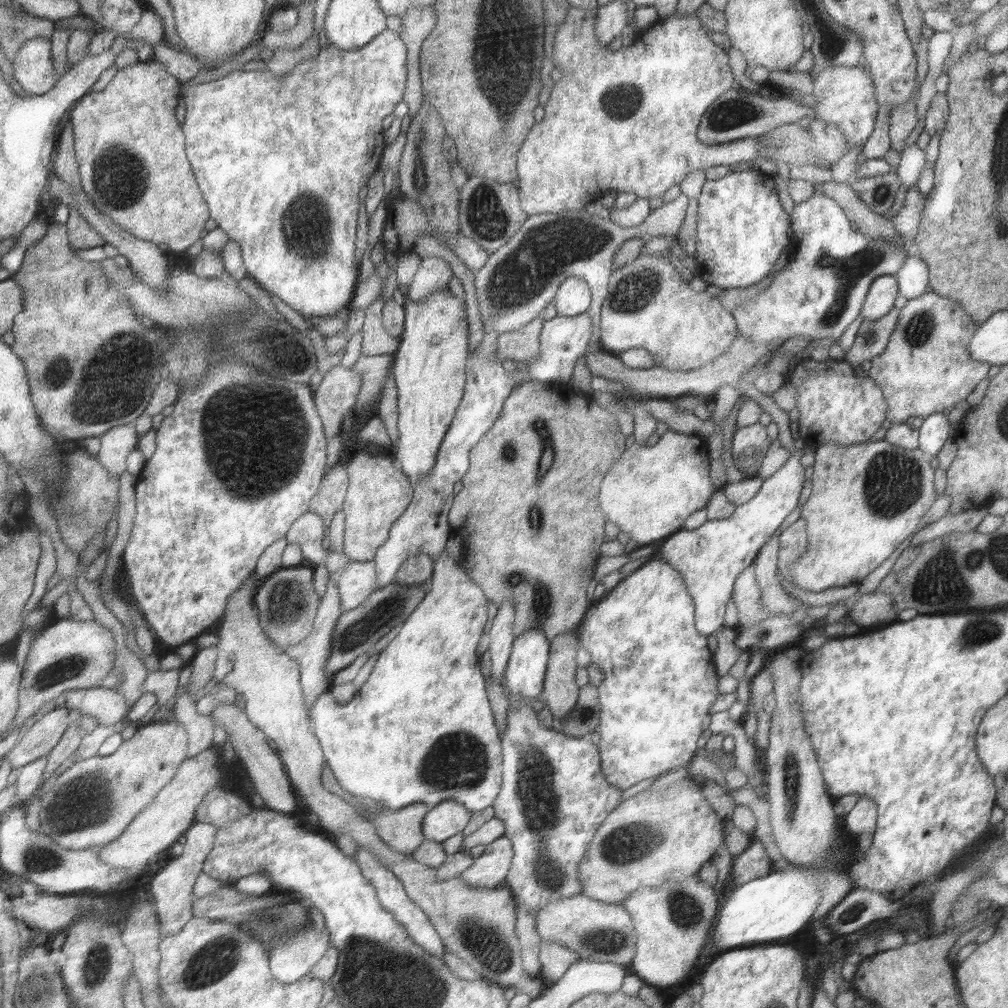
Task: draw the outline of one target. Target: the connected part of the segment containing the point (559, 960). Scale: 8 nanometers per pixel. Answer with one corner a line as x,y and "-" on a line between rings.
546,943
542,945
541,960
543,963
542,977
552,983
562,980
570,968
581,959
581,954
559,943

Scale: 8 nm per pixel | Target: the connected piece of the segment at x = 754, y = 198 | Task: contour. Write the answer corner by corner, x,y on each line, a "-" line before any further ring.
770,168
732,171
717,180
707,180
698,202
696,264
698,275
708,285
746,288
766,278
782,250
791,247
789,215
780,203

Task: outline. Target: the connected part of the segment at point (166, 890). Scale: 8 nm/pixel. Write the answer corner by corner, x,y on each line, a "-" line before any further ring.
196,821
187,834
186,850
179,857
172,858
168,866
158,870
151,882
151,892
156,898
157,912
161,918
163,930
170,936
176,936
185,932
188,924
195,917
194,904
196,882
200,875
204,874
208,857
215,850
216,839
220,836
220,827
209,822

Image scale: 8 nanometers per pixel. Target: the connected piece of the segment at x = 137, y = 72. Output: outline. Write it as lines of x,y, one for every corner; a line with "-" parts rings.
155,57
147,61
138,61
120,70
114,80
103,91
91,92
84,97
84,100
73,111
71,120
74,123
74,127
76,127
76,150
80,159
85,191
94,199
98,209
110,216
118,226
126,227
126,230
132,232
133,235
158,244
167,244
170,246
169,251
171,253
185,256
188,248
192,248
196,242
200,242
204,238
202,232
206,230
206,226
210,222
211,205
201,188
199,177
194,174
194,166
190,162
191,157
188,156
188,148
186,148
184,126
176,116
178,114
178,106
180,106
183,98
182,88
183,82
169,72
168,66
160,58

